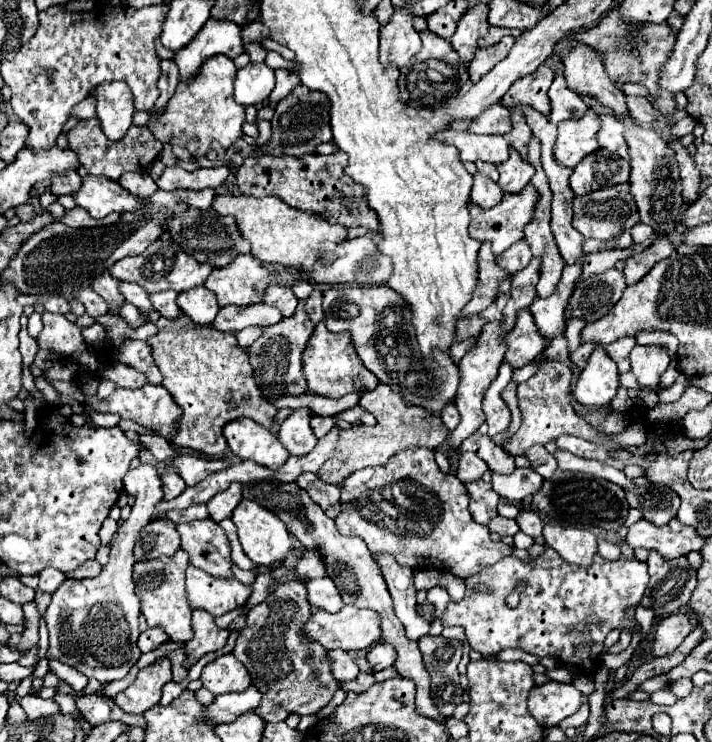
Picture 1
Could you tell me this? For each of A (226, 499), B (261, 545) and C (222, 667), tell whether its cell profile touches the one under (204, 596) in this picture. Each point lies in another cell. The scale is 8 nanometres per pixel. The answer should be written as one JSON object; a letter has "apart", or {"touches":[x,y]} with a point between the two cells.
{"A":"apart","B":"apart","C":"apart"}

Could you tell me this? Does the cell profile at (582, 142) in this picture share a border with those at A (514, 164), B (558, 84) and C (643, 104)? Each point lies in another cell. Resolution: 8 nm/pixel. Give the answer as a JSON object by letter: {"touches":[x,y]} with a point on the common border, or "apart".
{"A":"apart","B":{"touches":[573,117]},"C":"apart"}

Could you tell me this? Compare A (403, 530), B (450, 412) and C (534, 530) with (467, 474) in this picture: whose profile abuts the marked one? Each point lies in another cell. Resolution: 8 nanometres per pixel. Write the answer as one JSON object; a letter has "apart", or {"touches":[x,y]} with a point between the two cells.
{"A":{"touches":[458,478]},"B":"apart","C":"apart"}

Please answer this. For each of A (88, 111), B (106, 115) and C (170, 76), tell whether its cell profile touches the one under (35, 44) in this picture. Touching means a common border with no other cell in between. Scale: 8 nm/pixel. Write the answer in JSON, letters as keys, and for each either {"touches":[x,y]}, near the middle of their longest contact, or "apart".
{"A":{"touches":[78,103]},"B":{"touches":[122,81]},"C":{"touches":[157,84]}}

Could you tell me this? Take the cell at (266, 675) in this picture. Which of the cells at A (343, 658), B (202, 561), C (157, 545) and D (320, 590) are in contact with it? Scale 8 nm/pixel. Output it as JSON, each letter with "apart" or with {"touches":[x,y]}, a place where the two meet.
{"A":{"touches":[331,669]},"B":"apart","C":"apart","D":{"touches":[307,596]}}

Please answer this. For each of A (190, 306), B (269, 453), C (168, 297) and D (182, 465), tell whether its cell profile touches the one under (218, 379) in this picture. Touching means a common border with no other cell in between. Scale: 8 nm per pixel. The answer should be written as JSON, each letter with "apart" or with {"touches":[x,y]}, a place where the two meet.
{"A":{"touches":[194,321]},"B":{"touches":[236,419]},"C":{"touches":[172,318]},"D":{"touches":[214,456]}}

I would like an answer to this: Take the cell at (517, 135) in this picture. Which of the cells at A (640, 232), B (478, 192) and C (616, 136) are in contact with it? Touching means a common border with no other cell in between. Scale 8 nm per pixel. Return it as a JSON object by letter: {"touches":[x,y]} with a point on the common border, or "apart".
{"A":"apart","B":"apart","C":"apart"}

